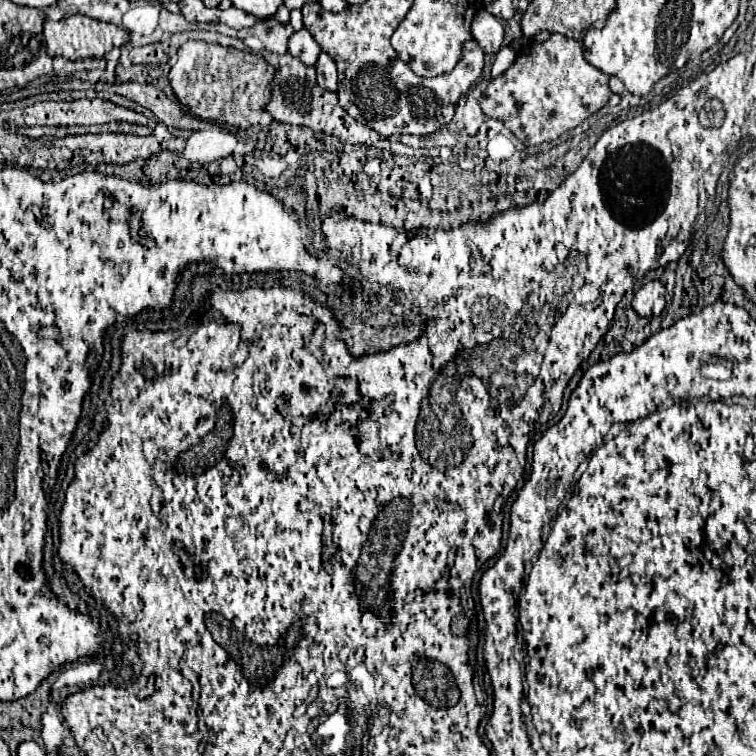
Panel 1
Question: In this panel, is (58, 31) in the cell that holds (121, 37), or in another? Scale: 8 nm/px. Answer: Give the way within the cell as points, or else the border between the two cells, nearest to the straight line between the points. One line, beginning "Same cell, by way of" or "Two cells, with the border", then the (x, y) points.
Same cell, by way of (102, 33)

